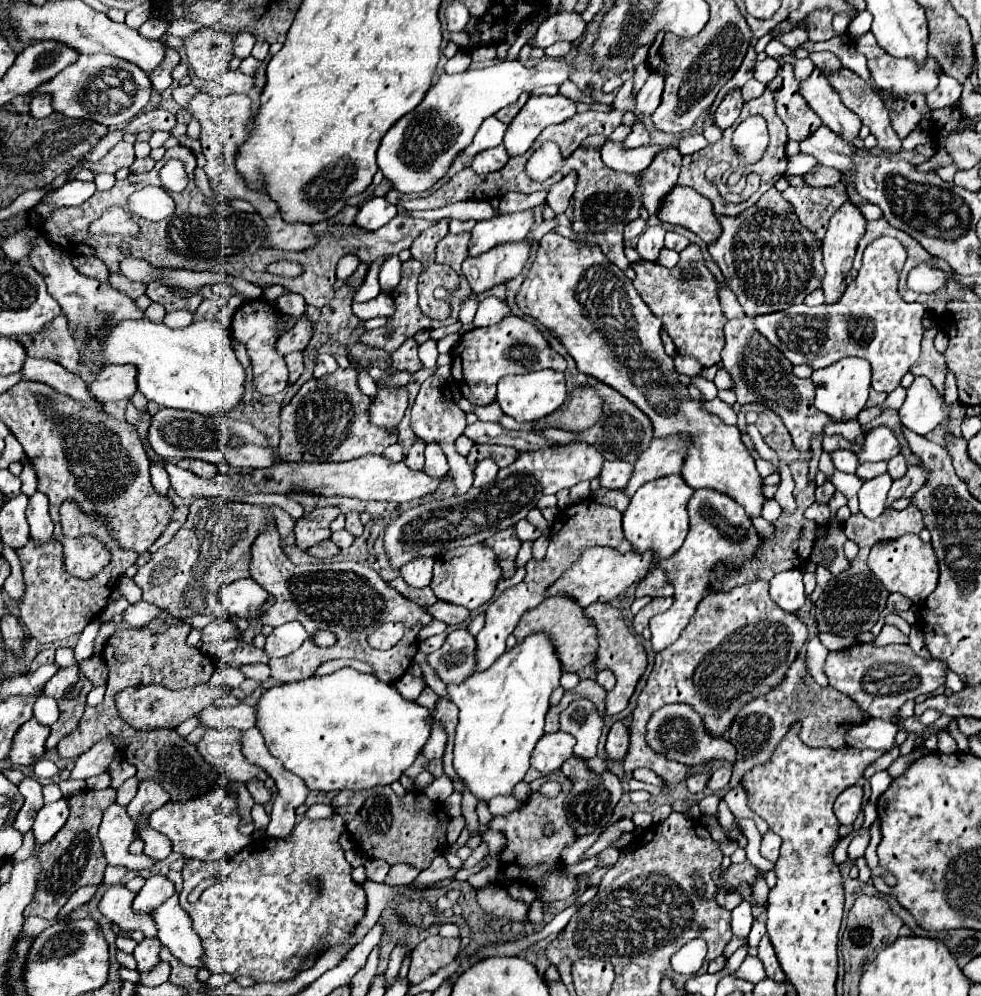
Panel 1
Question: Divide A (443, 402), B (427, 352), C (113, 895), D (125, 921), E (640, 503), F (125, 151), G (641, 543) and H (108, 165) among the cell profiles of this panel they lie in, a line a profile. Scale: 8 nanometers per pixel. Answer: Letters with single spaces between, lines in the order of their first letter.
A
B
C D
E G
F H

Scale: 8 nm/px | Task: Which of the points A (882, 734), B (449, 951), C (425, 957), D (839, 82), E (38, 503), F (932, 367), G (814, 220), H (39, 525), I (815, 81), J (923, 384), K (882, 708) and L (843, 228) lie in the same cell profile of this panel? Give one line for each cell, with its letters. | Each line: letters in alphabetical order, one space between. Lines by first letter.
A
B C
D
E H
F
G
I
J
K
L

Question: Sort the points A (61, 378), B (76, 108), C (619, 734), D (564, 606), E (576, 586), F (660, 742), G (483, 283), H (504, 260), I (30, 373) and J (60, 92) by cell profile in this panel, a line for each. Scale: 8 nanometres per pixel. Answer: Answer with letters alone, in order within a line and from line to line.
A I
B J
C
D
E
F
G H

